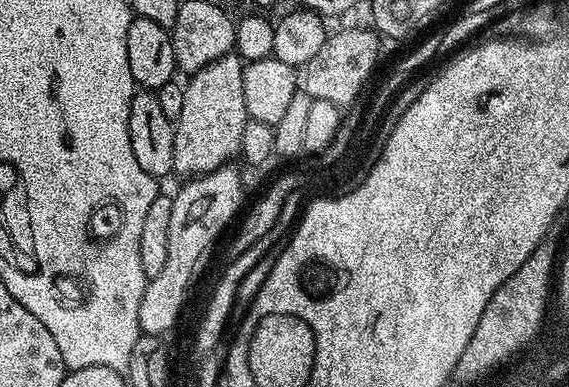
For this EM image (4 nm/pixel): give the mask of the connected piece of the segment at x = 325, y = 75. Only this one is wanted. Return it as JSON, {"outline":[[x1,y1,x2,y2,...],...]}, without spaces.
{"outline":[[369,26,366,27,350,27,347,31,336,32,335,35,333,32,326,38,324,45,316,48,313,57,306,62,300,79,301,90,307,91,311,99,332,101,343,109,359,102,358,94,365,89,366,82,378,63,380,42,379,36]]}

